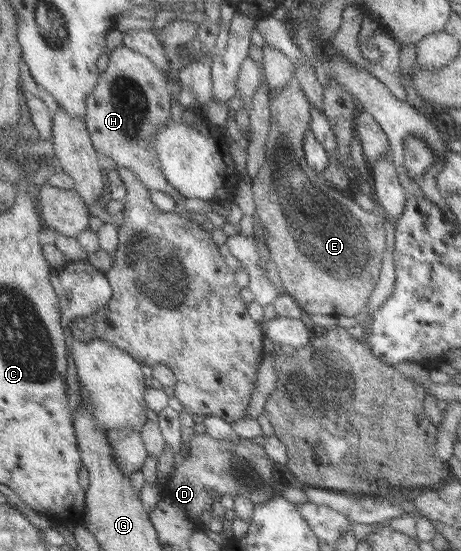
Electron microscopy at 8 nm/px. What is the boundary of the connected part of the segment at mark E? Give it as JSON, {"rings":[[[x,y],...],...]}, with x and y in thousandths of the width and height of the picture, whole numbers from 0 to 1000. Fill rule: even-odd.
{"rings":[[[636,136],[633,143],[612,158],[612,162],[597,162],[584,169],[584,229],[581,245],[575,260],[575,279],[573,292],[568,299],[560,305],[555,318],[547,323],[544,345],[549,367],[553,372],[553,392],[560,394],[564,408],[568,408],[568,423],[575,446],[584,456],[584,468],[594,485],[599,486],[599,495],[603,497],[603,506],[607,508],[610,528],[616,534],[627,535],[653,561],[655,568],[666,572],[714,572],[731,575],[735,572],[746,572],[746,575],[764,575],[783,570],[794,544],[816,514],[822,488],[829,474],[829,457],[835,454],[833,446],[833,417],[829,405],[833,396],[818,390],[813,385],[796,385],[781,379],[768,363],[753,361],[738,352],[738,345],[718,341],[698,323],[696,316],[681,314],[666,299],[657,279],[657,245],[659,238],[670,234],[672,223],[672,203],[675,189],[664,180],[664,174],[651,165],[646,158],[646,147]]]}

